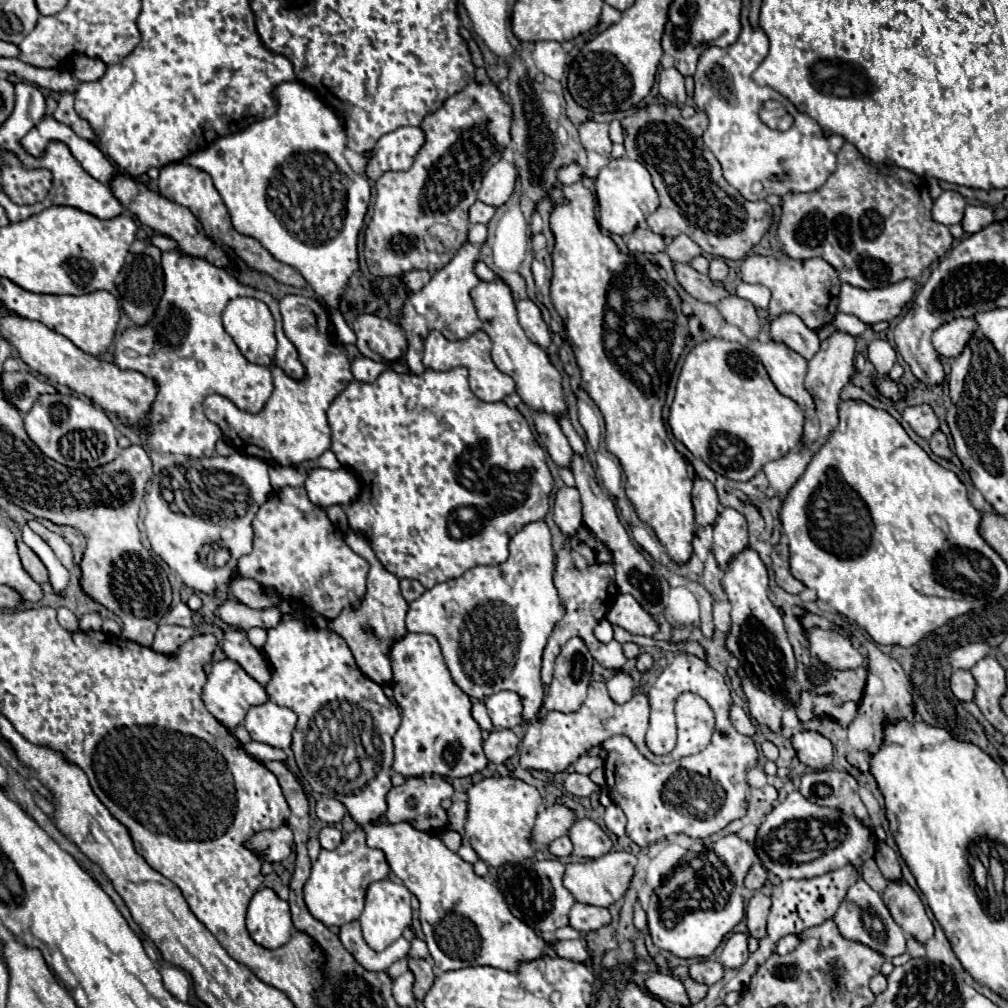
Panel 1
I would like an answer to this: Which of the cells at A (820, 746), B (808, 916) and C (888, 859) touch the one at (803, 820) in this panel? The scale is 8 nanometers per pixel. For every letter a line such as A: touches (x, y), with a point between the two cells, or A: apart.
A: apart
B: touches (817, 875)
C: touches (874, 848)

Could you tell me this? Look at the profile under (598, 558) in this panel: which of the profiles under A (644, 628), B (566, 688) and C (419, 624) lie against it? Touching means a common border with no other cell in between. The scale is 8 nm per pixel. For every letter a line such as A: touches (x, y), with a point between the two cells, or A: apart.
A: touches (611, 605)
B: touches (560, 650)
C: touches (555, 623)

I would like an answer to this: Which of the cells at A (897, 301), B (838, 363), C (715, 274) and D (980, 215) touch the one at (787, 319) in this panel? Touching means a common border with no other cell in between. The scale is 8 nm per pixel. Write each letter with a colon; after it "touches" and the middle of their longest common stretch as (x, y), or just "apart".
A: apart
B: touches (815, 353)
C: apart
D: apart

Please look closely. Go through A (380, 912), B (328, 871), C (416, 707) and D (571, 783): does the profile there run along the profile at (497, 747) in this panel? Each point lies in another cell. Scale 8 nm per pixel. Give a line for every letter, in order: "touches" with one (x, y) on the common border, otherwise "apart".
A: apart
B: apart
C: touches (484, 752)
D: apart

